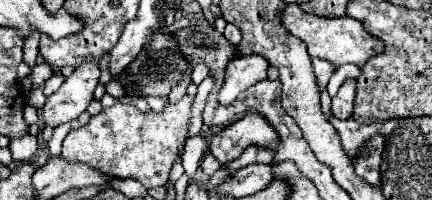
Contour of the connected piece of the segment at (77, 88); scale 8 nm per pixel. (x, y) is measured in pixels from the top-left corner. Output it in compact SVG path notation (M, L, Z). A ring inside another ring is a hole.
M85 59L61 85L57 93L47 97L43 107L43 119L47 125L57 127L79 117L93 99L93 91L99 85L101 69L95 59Z

